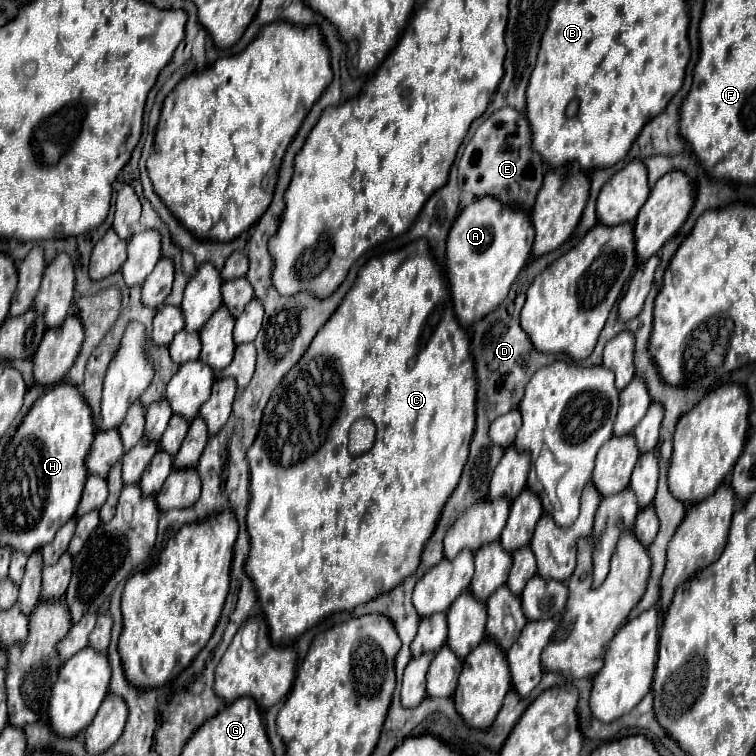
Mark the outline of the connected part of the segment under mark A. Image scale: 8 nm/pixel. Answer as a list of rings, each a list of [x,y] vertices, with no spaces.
[[[494,197],[474,199],[456,217],[446,241],[446,277],[454,311],[462,327],[470,327],[496,311],[518,273],[530,259],[534,229],[524,211],[512,211]]]

